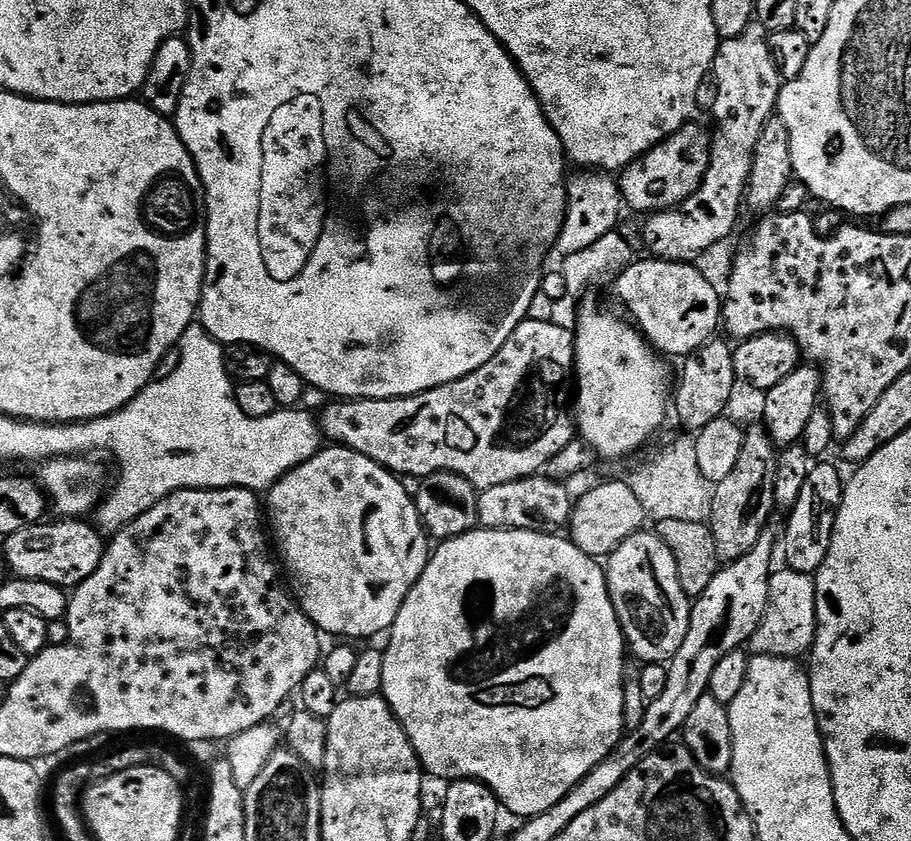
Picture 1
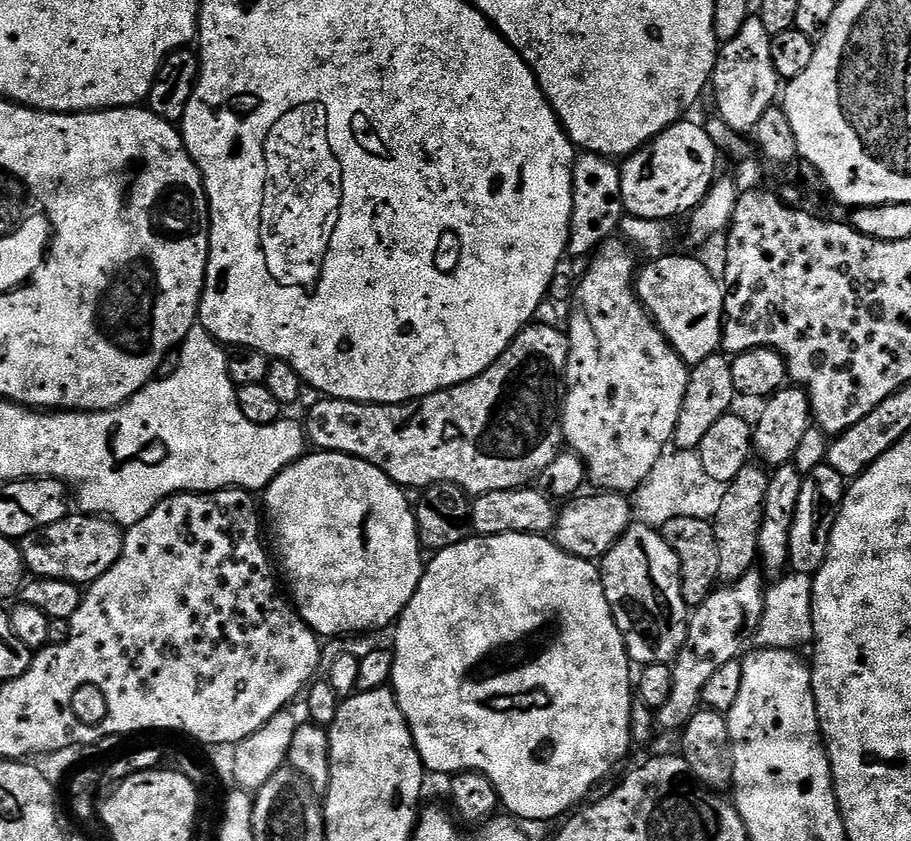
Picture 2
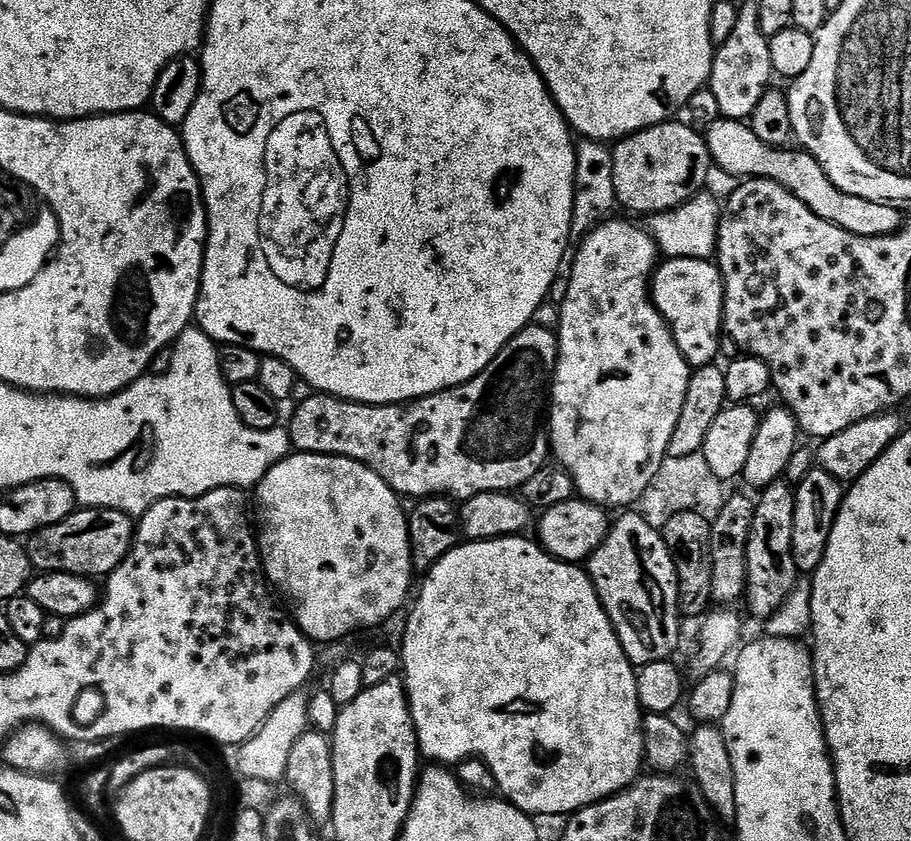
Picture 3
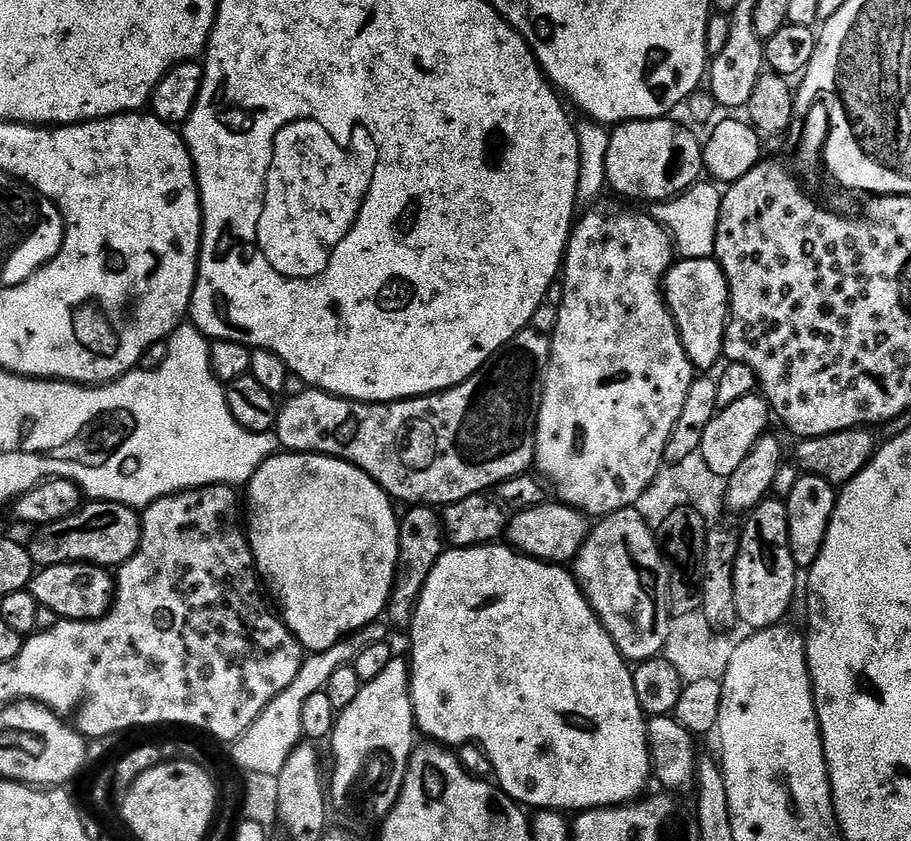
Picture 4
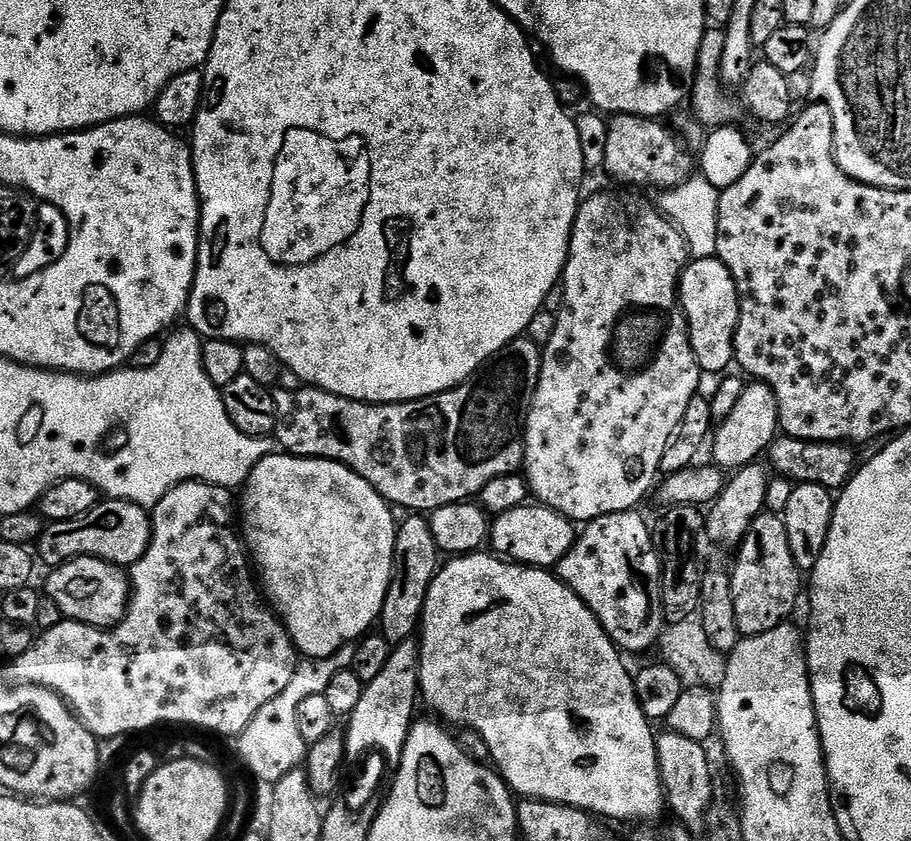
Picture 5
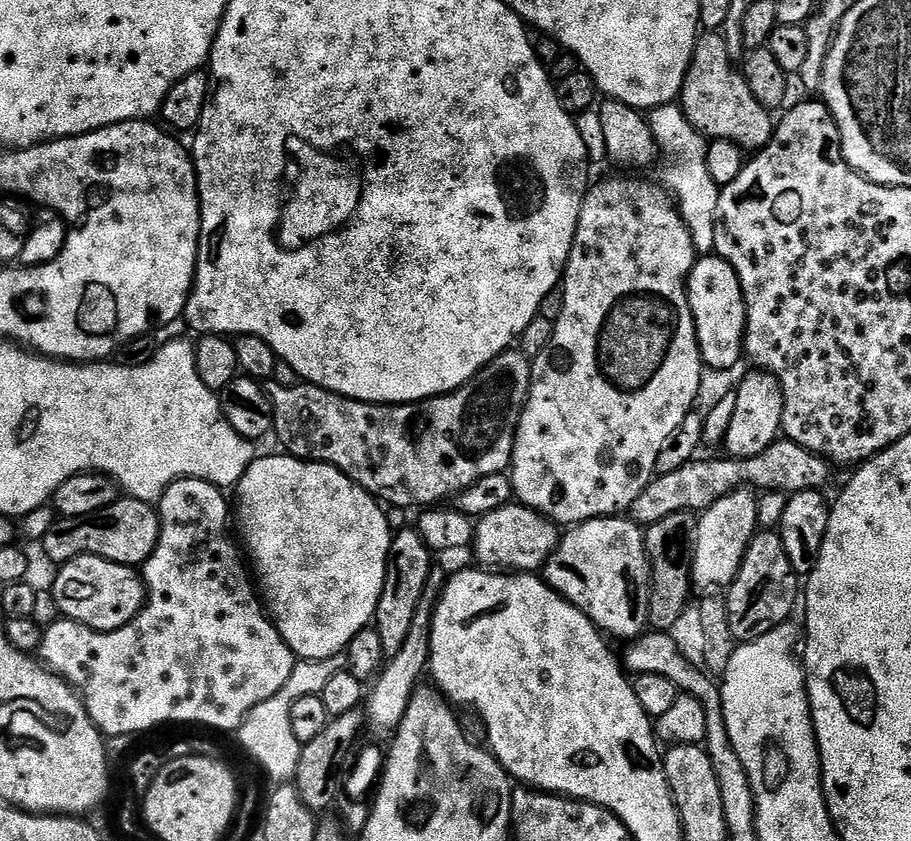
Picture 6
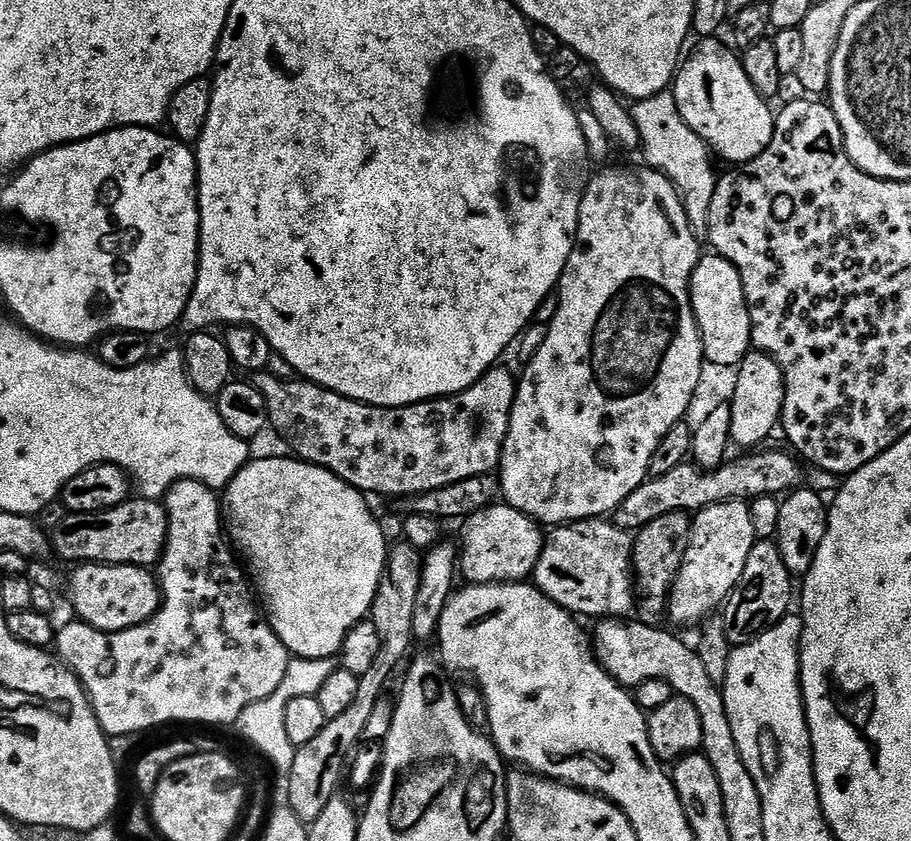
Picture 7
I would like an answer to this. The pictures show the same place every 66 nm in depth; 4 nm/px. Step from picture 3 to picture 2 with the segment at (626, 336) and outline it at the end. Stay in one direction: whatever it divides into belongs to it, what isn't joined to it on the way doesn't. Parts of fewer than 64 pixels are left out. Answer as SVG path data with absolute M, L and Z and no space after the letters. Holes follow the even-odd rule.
M619 242L620 244L612 243L605 243L591 257L591 260L593 259L592 265L585 270L584 277L581 278L580 285L577 286L576 293L572 296L572 313L568 316L568 328L566 327L568 361L566 361L562 369L564 389L562 392L560 427L562 429L563 443L583 460L584 467L587 469L587 479L591 483L593 480L600 487L597 489L608 494L632 494L635 493L638 485L646 478L646 474L650 474L650 470L654 468L654 462L658 462L658 458L666 451L670 441L675 437L676 423L678 422L678 414L682 410L690 368L689 365L684 363L682 357L676 353L675 349L671 347L667 338L660 332L659 326L648 315L647 309L637 299L634 277L638 272L638 264L632 261L633 253L630 251L629 245L624 242Z

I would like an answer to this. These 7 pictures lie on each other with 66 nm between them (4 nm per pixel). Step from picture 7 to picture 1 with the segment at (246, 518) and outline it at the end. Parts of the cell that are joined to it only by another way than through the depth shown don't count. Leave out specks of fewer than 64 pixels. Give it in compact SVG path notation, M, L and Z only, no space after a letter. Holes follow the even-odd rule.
M343 446L321 447L314 458L302 462L302 466L290 470L281 480L277 480L271 488L267 489L266 520L270 525L270 532L275 543L276 540L280 543L280 552L284 555L285 566L288 567L289 577L287 576L287 579L290 581L290 588L297 604L312 619L313 624L321 633L329 632L332 636L340 636L336 638L347 638L352 641L360 640L363 636L376 636L379 632L387 633L391 629L392 623L398 618L398 610L402 610L402 602L406 602L406 594L410 594L410 590L418 582L422 570L426 570L428 565L430 537L418 514L414 497L403 489L403 479L396 473L388 472L382 466L378 466L378 462L365 460L362 454Z

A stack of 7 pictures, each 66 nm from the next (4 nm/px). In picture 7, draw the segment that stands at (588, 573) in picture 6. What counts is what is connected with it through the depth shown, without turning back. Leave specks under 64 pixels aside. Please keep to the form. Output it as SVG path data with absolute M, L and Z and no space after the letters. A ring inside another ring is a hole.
M604 518L553 527L536 562L534 583L555 604L577 617L627 617L634 608L632 541L625 529Z

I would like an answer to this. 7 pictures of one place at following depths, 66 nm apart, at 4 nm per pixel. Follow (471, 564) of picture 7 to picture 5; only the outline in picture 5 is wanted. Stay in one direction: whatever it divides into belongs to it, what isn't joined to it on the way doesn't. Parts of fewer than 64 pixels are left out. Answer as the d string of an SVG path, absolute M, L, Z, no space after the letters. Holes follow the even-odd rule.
M528 502L523 508L503 512L491 521L490 548L495 555L517 564L551 569L572 548L577 535L577 525L567 520L561 512L555 512L553 508L543 507L536 502Z

